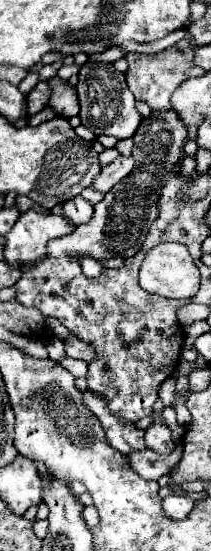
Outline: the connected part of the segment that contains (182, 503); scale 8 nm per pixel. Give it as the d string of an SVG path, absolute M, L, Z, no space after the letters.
M167 496L163 500L163 510L173 520L183 520L193 510L195 498L191 496Z

